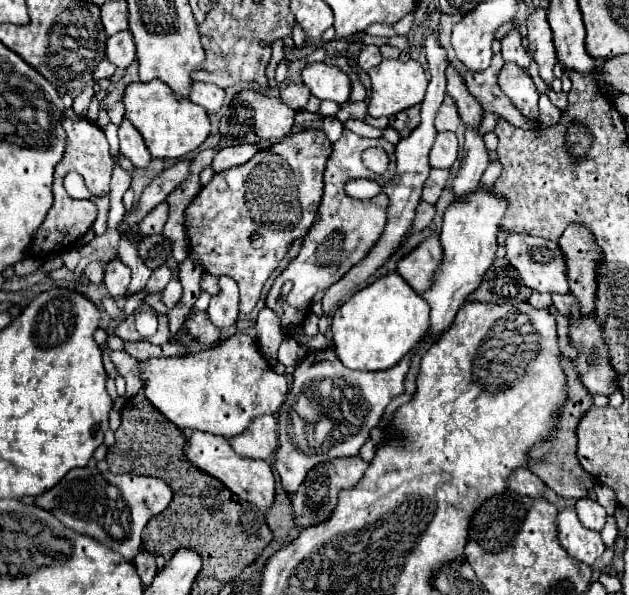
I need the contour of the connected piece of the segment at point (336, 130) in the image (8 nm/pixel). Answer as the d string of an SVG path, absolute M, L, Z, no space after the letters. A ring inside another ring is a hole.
M328 116L328 118L324 118L324 134L328 136L328 140L330 142L336 142L338 138L340 138L340 134L342 134L342 130L344 130L344 126L342 126L342 122L338 120L338 118L334 118L334 116Z

